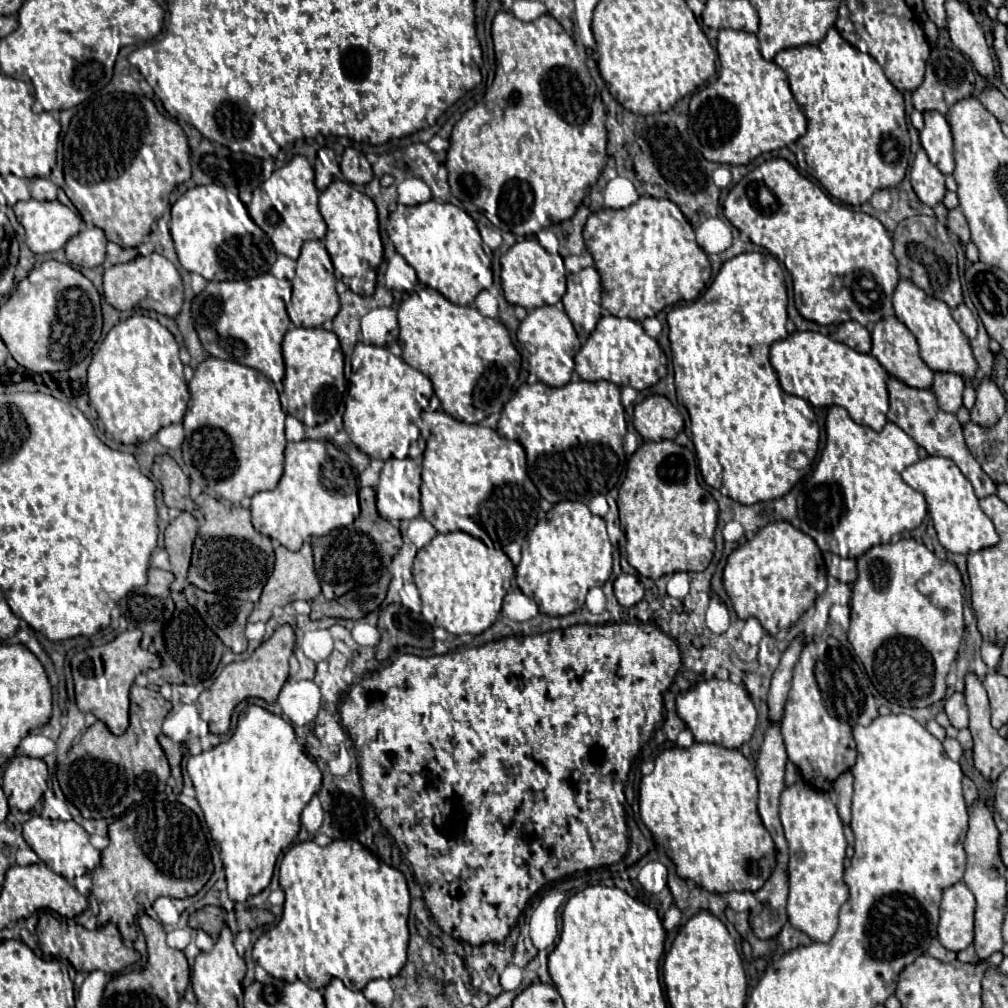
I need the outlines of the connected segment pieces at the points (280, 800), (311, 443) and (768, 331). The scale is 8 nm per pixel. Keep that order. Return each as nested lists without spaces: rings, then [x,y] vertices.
[[[250,705],[240,715],[232,739],[216,745],[210,751],[202,751],[190,757],[186,769],[194,783],[196,799],[204,811],[210,835],[220,845],[220,859],[224,863],[230,899],[246,901],[250,895],[258,895],[270,885],[276,857],[298,835],[302,807],[306,807],[306,803],[318,793],[322,785],[322,773],[316,767],[316,761],[296,741],[290,723],[258,705]]]
[[[302,439],[286,445],[284,475],[274,491],[252,497],[252,525],[266,537],[298,551],[310,537],[322,537],[336,527],[350,525],[358,515],[358,473],[350,457],[330,441]]]
[[[742,253],[722,265],[702,297],[668,313],[676,395],[690,413],[692,441],[702,479],[742,505],[780,499],[802,479],[802,471],[786,463],[792,449],[806,451],[810,459],[818,453],[820,433],[812,407],[808,401],[782,391],[768,357],[770,347],[788,337],[786,303],[784,273],[776,257],[768,253]]]

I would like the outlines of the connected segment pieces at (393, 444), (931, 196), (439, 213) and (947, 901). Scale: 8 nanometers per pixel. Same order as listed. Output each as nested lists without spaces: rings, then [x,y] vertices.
[[[358,343],[352,353],[352,377],[349,379],[348,399],[345,402],[344,431],[348,433],[350,441],[372,459],[386,461],[394,457],[404,459],[421,456],[425,451],[426,441],[422,438],[415,421],[422,418],[421,413],[428,407],[432,395],[434,389],[426,375],[412,369],[408,363],[404,363],[400,357],[392,355],[384,347]]]
[[[918,149],[916,159],[912,163],[912,171],[910,171],[910,181],[912,181],[912,189],[918,195],[918,199],[928,205],[928,207],[936,207],[938,203],[942,203],[944,195],[946,195],[946,187],[944,187],[944,175],[928,161],[928,155],[924,149]]]
[[[426,201],[422,205],[406,207],[398,205],[396,211],[390,213],[390,223],[388,223],[388,237],[396,245],[396,251],[416,269],[420,283],[436,289],[442,293],[446,299],[450,299],[456,305],[472,305],[476,295],[484,289],[490,289],[493,285],[493,273],[491,270],[491,260],[481,247],[482,238],[474,219],[458,209],[452,203],[440,203],[440,201]]]
[[[964,883],[944,889],[940,903],[938,939],[948,951],[962,951],[972,943],[974,927],[974,895]]]

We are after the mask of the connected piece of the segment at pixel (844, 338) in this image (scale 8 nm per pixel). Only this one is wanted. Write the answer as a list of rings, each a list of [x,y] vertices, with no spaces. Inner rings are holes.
[[[848,321],[848,323],[838,325],[836,339],[838,339],[840,343],[856,349],[858,353],[870,353],[870,347],[872,347],[868,329],[862,327],[862,325],[856,323],[856,321]]]

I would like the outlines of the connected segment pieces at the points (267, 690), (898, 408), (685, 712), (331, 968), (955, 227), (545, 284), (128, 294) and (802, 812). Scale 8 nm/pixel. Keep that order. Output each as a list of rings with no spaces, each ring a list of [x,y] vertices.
[[[282,625],[274,631],[274,635],[268,641],[264,641],[252,653],[250,659],[226,665],[222,673],[216,677],[216,681],[212,683],[212,687],[200,693],[196,703],[200,717],[208,723],[210,731],[216,735],[228,733],[232,711],[244,699],[258,697],[258,699],[264,699],[266,703],[274,703],[282,685],[288,681],[288,671],[290,671],[288,661],[292,657],[292,651],[294,651],[294,629],[290,625]]]
[[[890,377],[888,395],[890,395],[890,409],[888,409],[886,417],[892,423],[896,423],[904,433],[908,433],[916,441],[916,445],[924,447],[928,451],[928,455],[952,459],[958,465],[958,469],[962,471],[962,475],[972,483],[978,499],[984,499],[984,497],[996,493],[996,485],[992,483],[992,479],[982,471],[982,467],[970,455],[970,451],[964,443],[964,437],[962,437],[962,427],[960,427],[958,419],[950,413],[944,413],[938,407],[936,395],[932,393],[932,389],[914,389],[914,387],[908,387],[902,381]]]
[[[710,679],[698,683],[694,689],[688,689],[676,697],[676,711],[686,727],[692,731],[694,741],[698,743],[716,743],[726,749],[738,749],[742,743],[748,743],[756,729],[756,709],[746,693],[746,689],[732,681]]]
[[[336,839],[336,841],[330,841],[326,847],[318,847],[314,841],[304,841],[304,843],[298,843],[298,845],[290,847],[288,853],[284,855],[279,868],[279,884],[284,889],[284,893],[286,893],[284,915],[282,915],[280,923],[274,929],[270,929],[270,931],[266,931],[258,937],[258,941],[254,943],[252,950],[253,960],[260,967],[264,967],[272,977],[282,979],[282,981],[296,981],[296,979],[300,979],[312,987],[312,989],[322,989],[322,987],[326,987],[330,983],[332,977],[338,977],[346,987],[360,991],[372,979],[392,979],[392,977],[396,977],[400,973],[400,969],[406,963],[406,949],[408,949],[410,893],[408,893],[406,877],[398,869],[382,863],[366,847],[362,847],[358,841],[352,841],[352,839]]]
[[[952,209],[948,215],[948,229],[958,235],[958,239],[966,245],[970,241],[970,231],[968,231],[968,221],[962,215],[960,209]]]
[[[520,241],[510,247],[502,259],[502,291],[508,303],[522,305],[524,309],[536,309],[542,305],[556,305],[566,293],[564,271],[556,271],[554,257],[538,241]]]
[[[152,253],[148,257],[136,257],[130,263],[112,265],[104,271],[104,299],[118,311],[146,309],[166,317],[176,317],[184,301],[184,285],[176,267],[162,255]]]
[[[800,781],[786,787],[780,797],[780,821],[790,847],[788,863],[788,921],[812,941],[830,941],[838,927],[838,911],[848,899],[848,885],[844,883],[846,839],[836,805],[828,793],[810,789]]]

